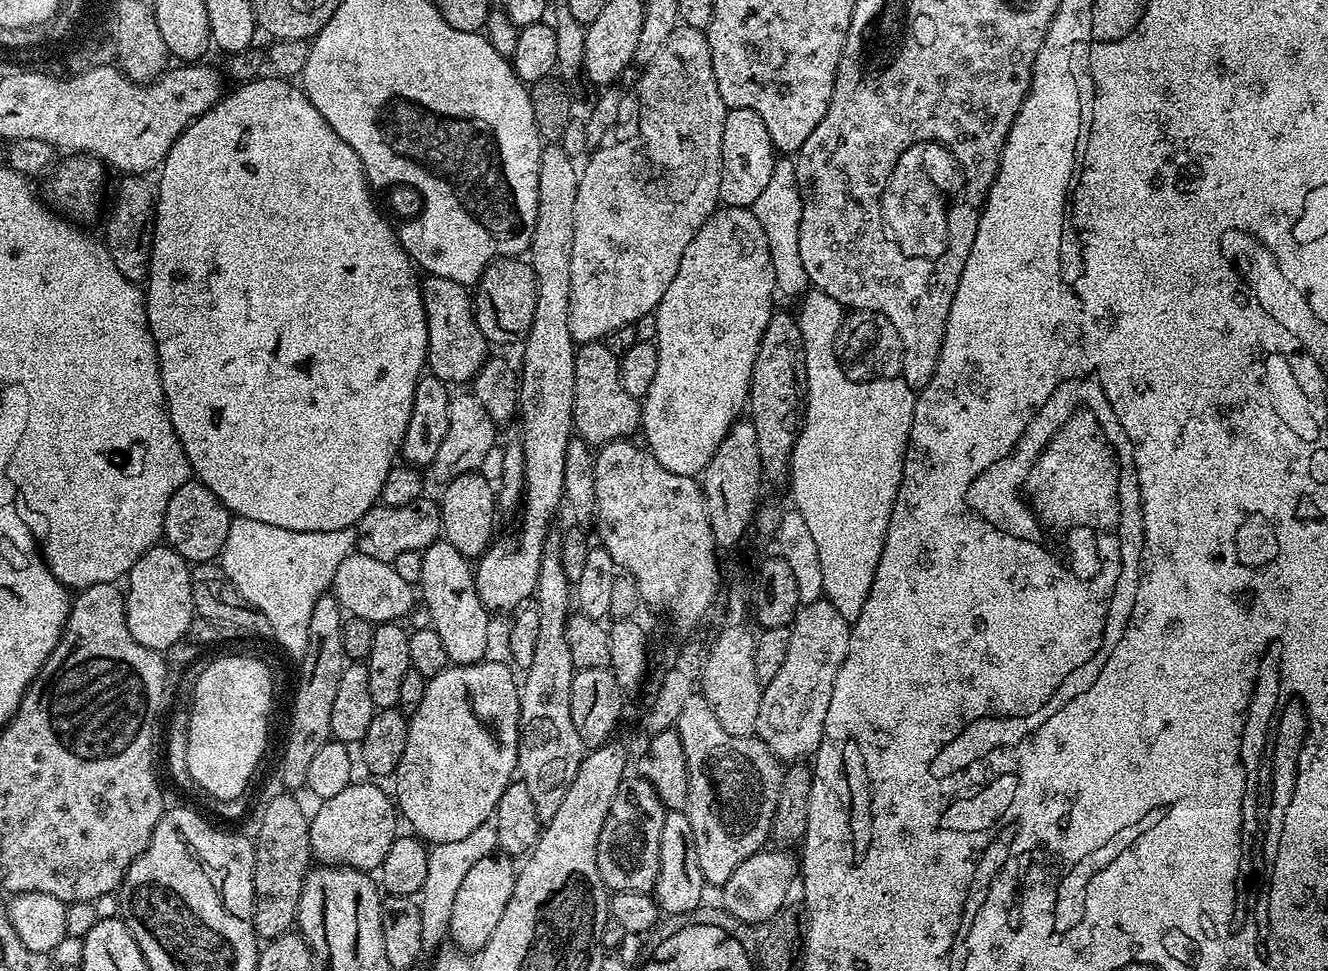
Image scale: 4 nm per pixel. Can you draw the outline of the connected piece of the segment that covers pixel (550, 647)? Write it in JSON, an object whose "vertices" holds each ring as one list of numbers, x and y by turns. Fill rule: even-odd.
{"vertices":[[548,542,544,546,538,570,538,582,534,599,538,606,538,646,534,646,534,662,523,673,520,690,520,749,516,755,518,776,523,780,526,790,530,790,530,798,534,798,534,810,541,822,554,818,558,806,562,806,562,798,566,798,566,790,570,790,570,782,580,769,580,763,586,755,586,745,578,738,578,730,574,730,574,718,570,718,570,686,572,685,573,666,570,658,570,646,566,646,566,626,570,615,570,581,563,569,560,557,560,544]]}

